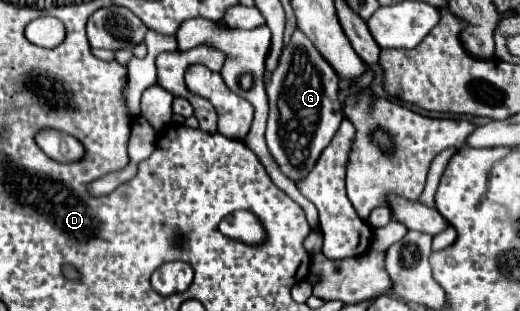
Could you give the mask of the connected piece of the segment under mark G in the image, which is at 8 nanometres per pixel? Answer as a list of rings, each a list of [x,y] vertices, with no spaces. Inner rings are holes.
[[[299,27],[295,29],[291,41],[283,47],[279,65],[267,85],[267,95],[267,147],[281,171],[289,179],[297,181],[313,169],[319,153],[325,149],[325,145],[329,145],[343,121],[339,103],[339,75]]]

